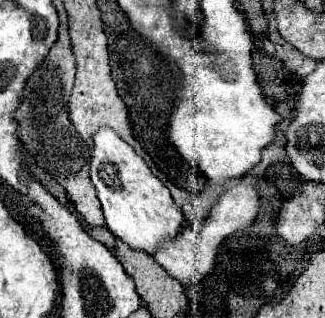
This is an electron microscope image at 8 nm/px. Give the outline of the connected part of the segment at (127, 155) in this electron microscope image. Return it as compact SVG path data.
M103 128L95 134L93 158L91 158L91 182L97 190L97 198L103 208L105 226L109 232L123 240L133 250L153 256L163 242L173 240L183 228L183 212L175 206L169 190L155 178L143 158L119 138L111 128Z

